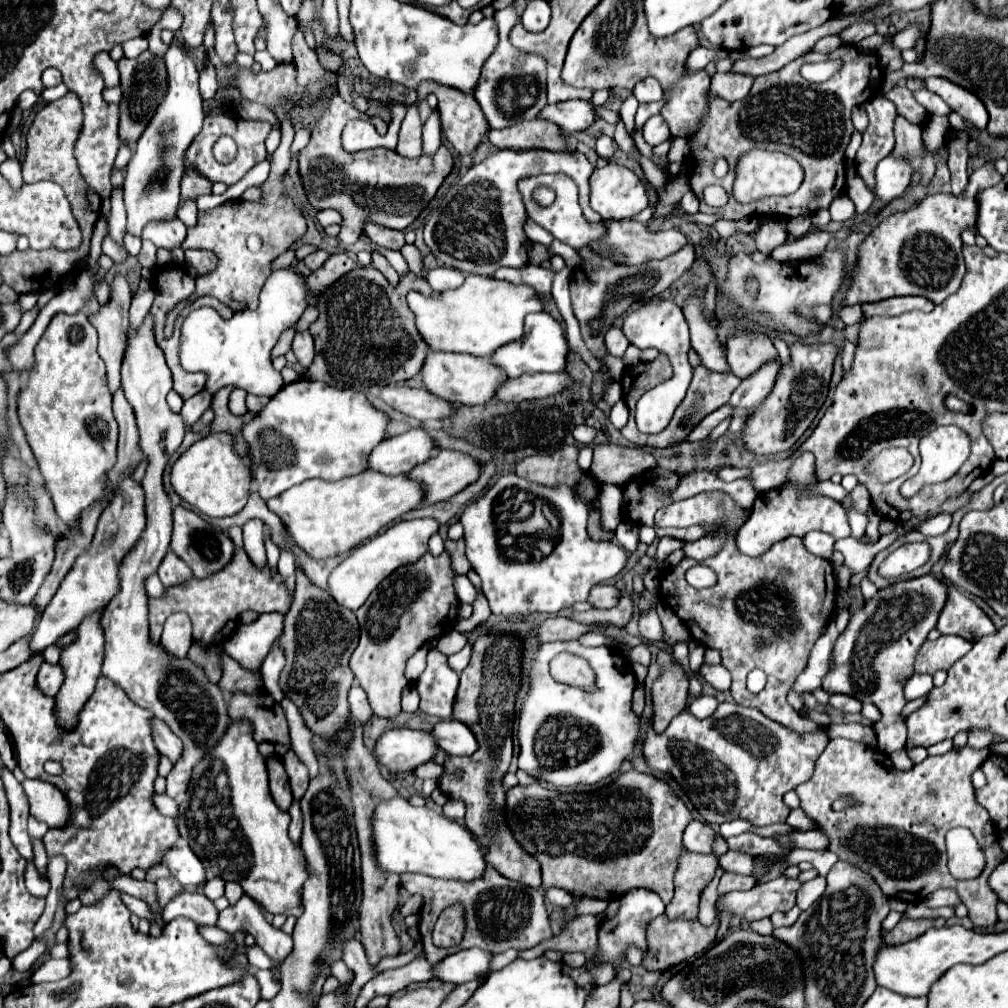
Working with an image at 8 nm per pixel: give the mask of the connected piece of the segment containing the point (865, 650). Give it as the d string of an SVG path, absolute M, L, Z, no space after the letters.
M933 574L897 582L887 590L879 592L879 598L873 596L859 612L851 616L847 628L843 630L833 648L835 668L825 676L823 690L829 694L841 692L855 696L863 702L873 702L881 710L883 718L879 724L875 724L875 728L877 748L885 754L901 750L907 740L907 728L901 716L907 698L899 684L899 672L909 672L905 668L897 668L897 654L911 656L917 652L927 634L935 628L947 596L949 588Z

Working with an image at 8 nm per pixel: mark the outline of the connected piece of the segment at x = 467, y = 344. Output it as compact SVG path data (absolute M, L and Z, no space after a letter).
M467 274L461 288L447 290L439 298L427 298L419 292L409 292L407 302L415 314L419 334L433 350L475 356L489 356L501 348L501 344L521 340L525 316L543 312L545 306L535 288L529 288L529 284L513 284L475 274Z

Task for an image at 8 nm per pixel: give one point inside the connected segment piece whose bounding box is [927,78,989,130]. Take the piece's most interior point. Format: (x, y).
(962, 101)

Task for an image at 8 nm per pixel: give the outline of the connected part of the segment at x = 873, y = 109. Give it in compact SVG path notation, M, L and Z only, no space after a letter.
M875 96L865 102L865 110L869 116L869 126L863 132L863 144L855 156L855 168L865 184L873 188L873 172L877 162L883 160L895 144L893 120L897 118L897 108L891 100L885 100L885 96Z

